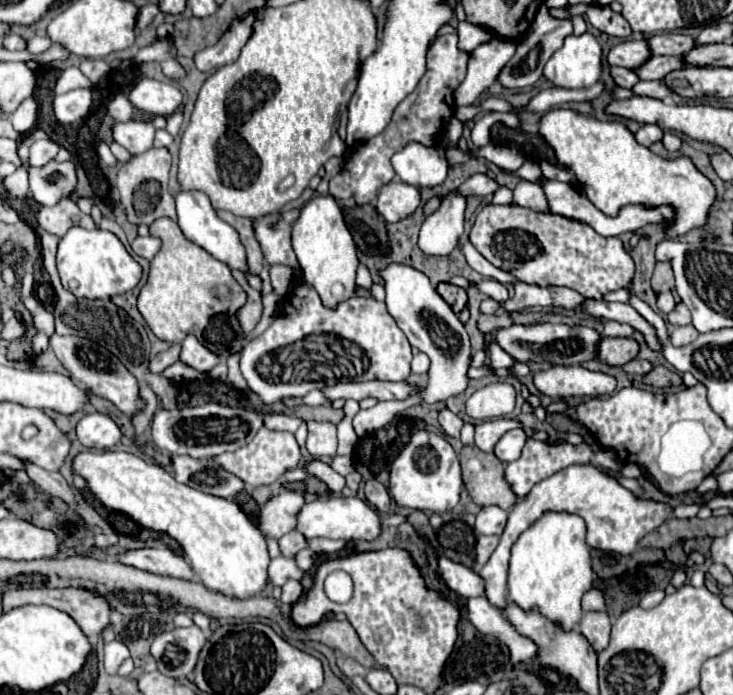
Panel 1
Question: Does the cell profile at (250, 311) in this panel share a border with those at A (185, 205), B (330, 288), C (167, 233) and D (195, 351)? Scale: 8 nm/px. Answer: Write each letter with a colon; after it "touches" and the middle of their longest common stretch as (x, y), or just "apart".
A: touches (239, 270)
B: apart
C: touches (242, 304)
D: apart

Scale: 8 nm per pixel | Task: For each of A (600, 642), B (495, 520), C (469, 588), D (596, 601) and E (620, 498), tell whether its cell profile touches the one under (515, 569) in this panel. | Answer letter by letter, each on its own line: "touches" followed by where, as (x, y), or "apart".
A: touches (580, 620)
B: apart
C: apart
D: touches (581, 599)
E: touches (530, 527)

